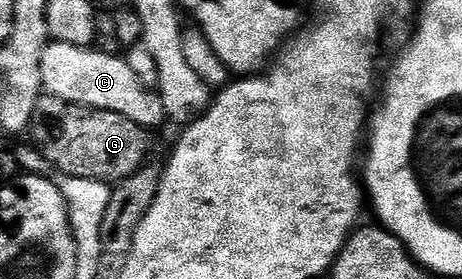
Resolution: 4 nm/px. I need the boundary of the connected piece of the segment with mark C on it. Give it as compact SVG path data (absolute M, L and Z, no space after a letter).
M48 43L41 54L41 78L46 95L56 96L70 104L121 114L148 130L155 130L159 123L164 123L167 115L158 91L141 83L137 74L129 70L122 55L110 56L107 52L94 50L91 46Z

